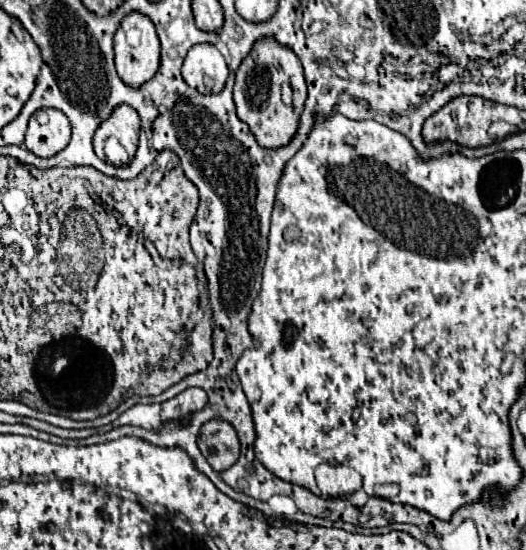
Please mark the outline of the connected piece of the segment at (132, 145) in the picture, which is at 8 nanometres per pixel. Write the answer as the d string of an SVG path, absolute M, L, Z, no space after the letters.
M119 105L113 111L113 115L105 123L101 123L101 127L95 131L93 149L95 149L97 157L105 161L107 157L105 157L103 145L109 137L117 137L121 141L121 145L127 149L129 157L133 159L133 155L137 151L137 143L139 143L139 129L141 129L141 123L139 123L137 111L133 111L129 105Z

